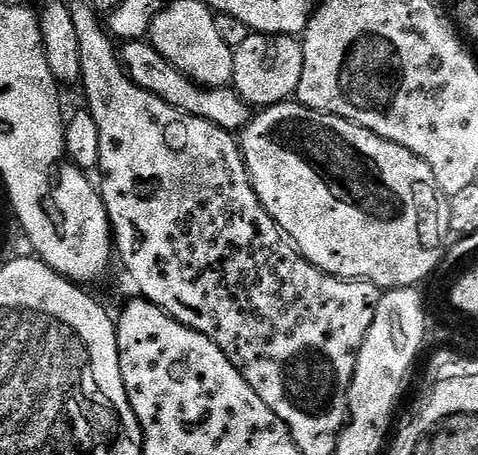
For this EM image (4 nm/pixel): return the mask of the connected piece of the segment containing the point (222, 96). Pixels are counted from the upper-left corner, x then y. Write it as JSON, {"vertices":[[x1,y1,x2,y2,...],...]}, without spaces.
{"vertices":[[127,41,120,48,120,61,128,75,136,85,149,90,158,98,162,98,170,106,190,113,192,116,226,129,231,132,241,131,252,117,249,105,245,103,235,89,205,88,203,85,195,84,188,76,182,74,168,59,162,58,155,47,147,41]]}

